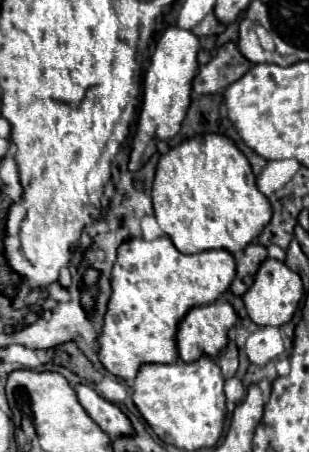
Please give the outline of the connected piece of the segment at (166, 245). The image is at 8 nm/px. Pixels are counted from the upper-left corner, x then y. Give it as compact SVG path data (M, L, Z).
M168 236L152 242L130 238L120 244L112 268L112 296L98 336L98 360L122 380L134 380L140 364L172 364L178 360L176 328L184 314L202 304L216 302L236 276L236 262L228 250L182 254Z

